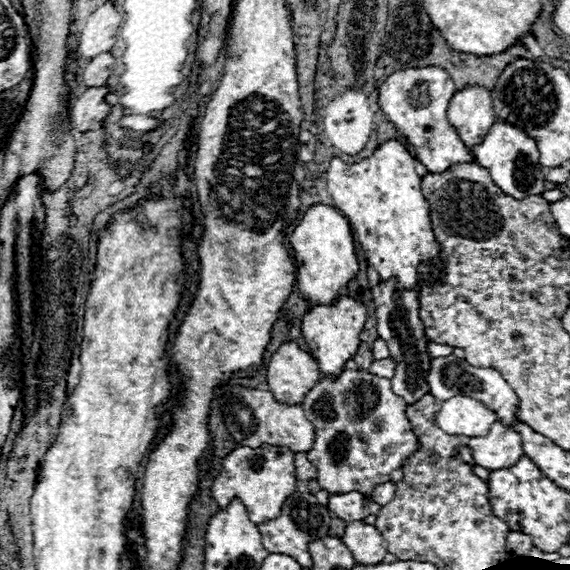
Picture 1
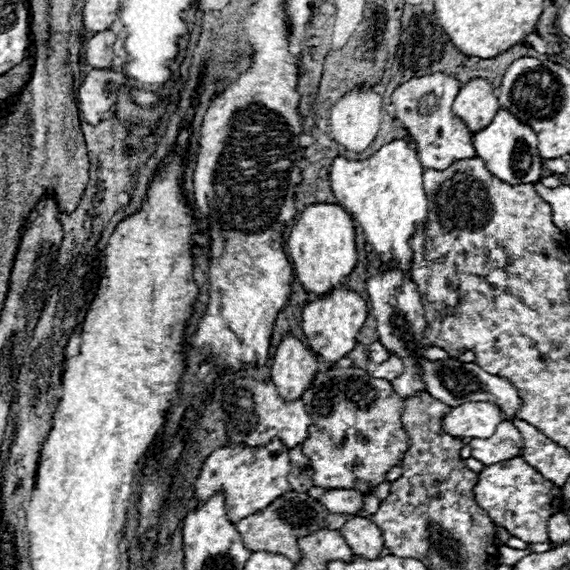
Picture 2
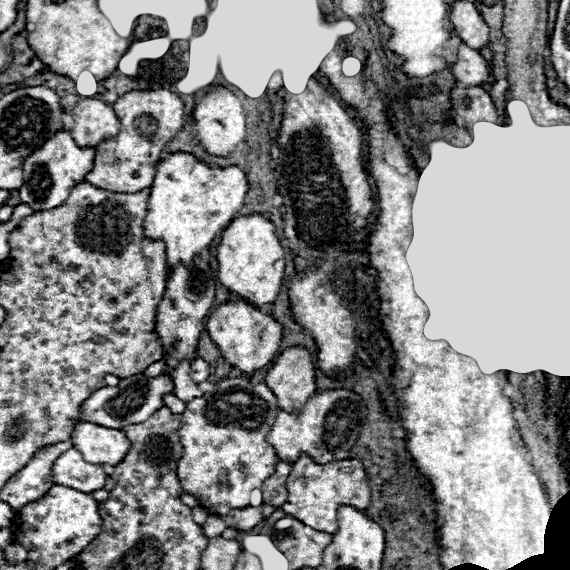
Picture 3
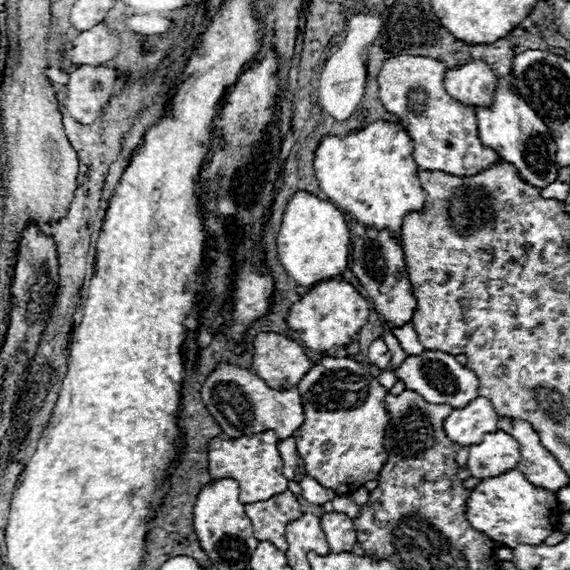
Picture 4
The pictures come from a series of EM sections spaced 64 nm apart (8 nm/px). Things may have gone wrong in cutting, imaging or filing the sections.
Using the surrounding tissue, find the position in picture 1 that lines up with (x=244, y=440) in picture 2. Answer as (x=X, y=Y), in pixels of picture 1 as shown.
(x=247, y=439)

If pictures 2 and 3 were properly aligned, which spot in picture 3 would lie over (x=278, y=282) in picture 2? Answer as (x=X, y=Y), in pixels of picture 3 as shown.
(x=297, y=302)

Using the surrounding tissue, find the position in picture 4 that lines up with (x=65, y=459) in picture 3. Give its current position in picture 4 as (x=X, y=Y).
(x=506, y=442)

